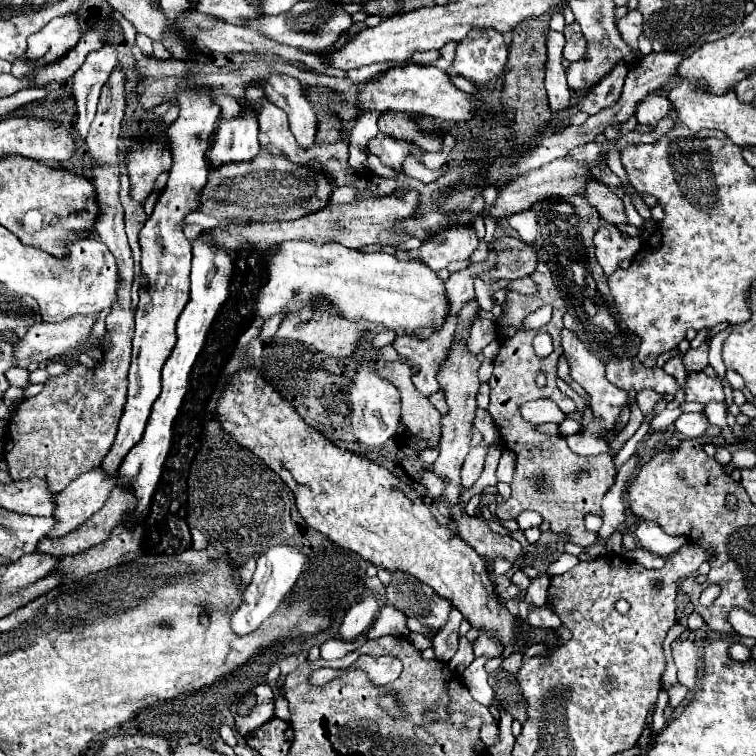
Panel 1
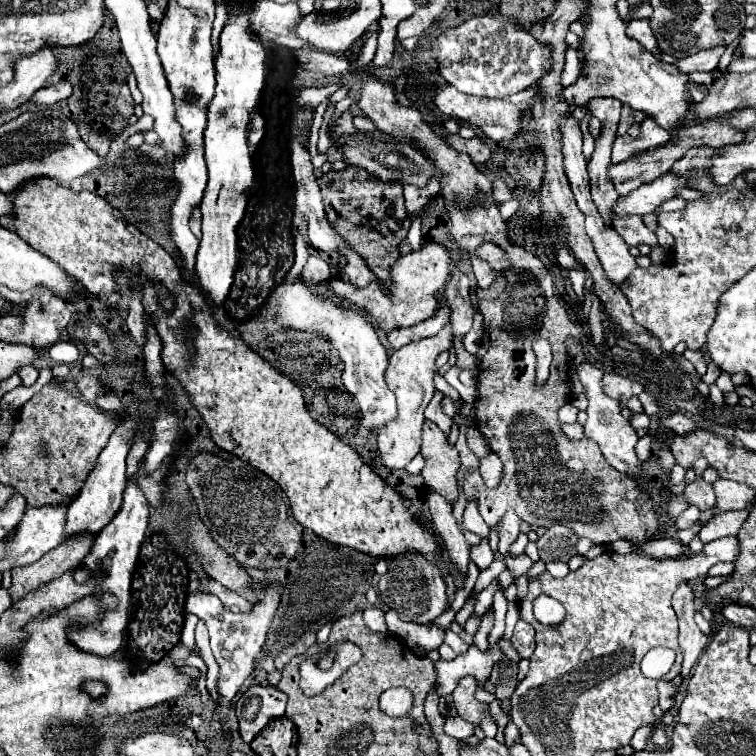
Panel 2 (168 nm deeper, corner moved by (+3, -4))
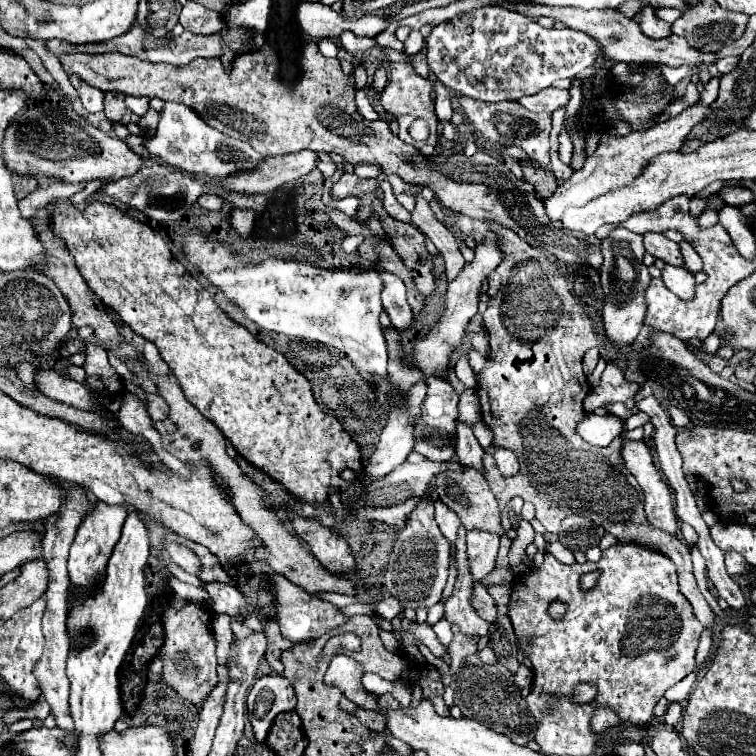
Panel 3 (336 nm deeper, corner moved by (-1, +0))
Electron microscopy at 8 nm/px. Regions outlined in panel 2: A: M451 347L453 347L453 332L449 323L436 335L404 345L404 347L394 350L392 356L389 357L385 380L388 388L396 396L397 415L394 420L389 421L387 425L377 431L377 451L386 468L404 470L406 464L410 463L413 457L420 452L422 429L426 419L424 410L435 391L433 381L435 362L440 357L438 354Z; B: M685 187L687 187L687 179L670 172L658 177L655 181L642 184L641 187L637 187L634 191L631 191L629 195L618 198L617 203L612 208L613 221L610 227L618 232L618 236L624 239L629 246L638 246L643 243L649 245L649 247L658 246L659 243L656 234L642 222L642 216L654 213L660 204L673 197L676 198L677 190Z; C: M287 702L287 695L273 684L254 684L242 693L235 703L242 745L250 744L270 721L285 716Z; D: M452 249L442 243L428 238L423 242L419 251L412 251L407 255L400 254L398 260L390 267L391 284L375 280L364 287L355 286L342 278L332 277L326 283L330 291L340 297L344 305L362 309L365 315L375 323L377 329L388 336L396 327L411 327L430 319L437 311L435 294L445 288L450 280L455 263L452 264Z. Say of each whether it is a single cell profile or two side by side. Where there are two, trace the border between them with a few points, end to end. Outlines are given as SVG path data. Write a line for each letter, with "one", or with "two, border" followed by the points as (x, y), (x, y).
A: one
B: two, border (613, 216), (638, 214), (641, 217)
C: one
D: one

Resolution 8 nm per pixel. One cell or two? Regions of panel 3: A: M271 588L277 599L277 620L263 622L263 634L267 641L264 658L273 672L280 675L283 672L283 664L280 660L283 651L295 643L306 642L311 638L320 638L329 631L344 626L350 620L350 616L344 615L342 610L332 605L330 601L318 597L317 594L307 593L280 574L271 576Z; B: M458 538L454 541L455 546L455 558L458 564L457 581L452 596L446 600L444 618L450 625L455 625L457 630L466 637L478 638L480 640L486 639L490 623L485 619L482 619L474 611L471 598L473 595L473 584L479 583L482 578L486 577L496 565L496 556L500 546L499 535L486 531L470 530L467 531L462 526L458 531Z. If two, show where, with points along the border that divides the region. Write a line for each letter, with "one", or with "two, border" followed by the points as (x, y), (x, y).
A: two, border (276, 621), (281, 633), (292, 644)
B: two, border (467, 531), (464, 539), (468, 570), (473, 583)

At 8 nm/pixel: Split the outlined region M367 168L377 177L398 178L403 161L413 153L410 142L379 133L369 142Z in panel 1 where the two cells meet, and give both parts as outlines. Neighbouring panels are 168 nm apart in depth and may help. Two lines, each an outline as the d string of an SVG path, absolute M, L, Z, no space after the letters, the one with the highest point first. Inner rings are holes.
M379 133L368 143L369 145L366 145L368 152L377 155L383 164L391 166L398 172L406 157L414 151L414 147L410 142L396 139L388 134Z
M368 152L367 157L368 159L366 166L373 174L377 175L377 177L383 177L385 179L398 178L399 172L391 166L383 164L377 155Z

